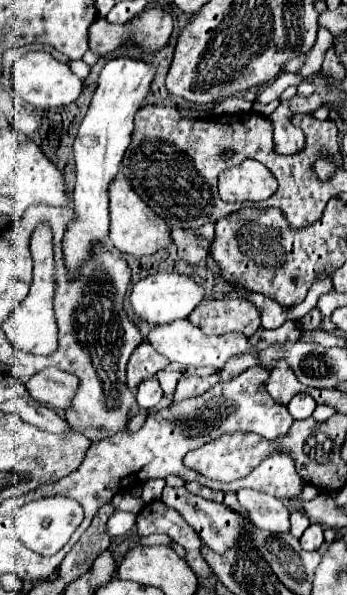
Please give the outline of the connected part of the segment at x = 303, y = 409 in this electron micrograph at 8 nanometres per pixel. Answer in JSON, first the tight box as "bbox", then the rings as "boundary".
{"bbox":[287,393,317,419],"boundary":[[[307,393],[295,395],[291,399],[291,403],[287,405],[287,409],[289,409],[289,413],[291,413],[293,419],[307,419],[307,417],[311,417],[311,413],[313,413],[315,407],[317,407],[315,399],[311,395],[307,395]]]}

